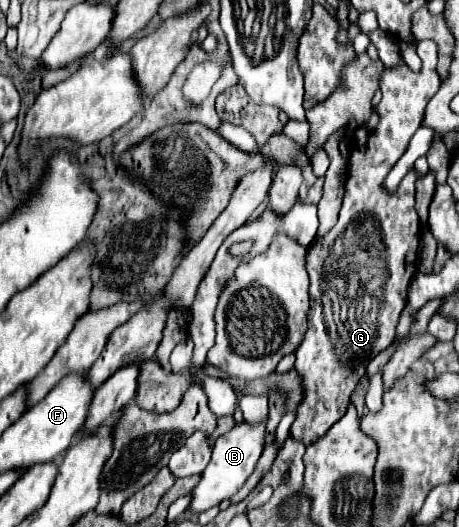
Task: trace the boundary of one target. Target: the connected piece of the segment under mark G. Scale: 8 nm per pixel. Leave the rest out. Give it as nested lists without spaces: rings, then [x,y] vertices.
[[[420,41],[418,57],[422,59],[422,69],[418,73],[410,71],[404,63],[396,67],[386,67],[380,75],[382,101],[372,111],[372,121],[368,123],[366,139],[354,139],[352,151],[346,165],[346,183],[342,207],[336,225],[322,237],[318,237],[306,249],[306,271],[310,275],[310,311],[308,311],[308,331],[300,349],[296,349],[296,371],[302,375],[304,401],[296,409],[296,421],[290,429],[290,437],[310,445],[318,441],[336,421],[340,421],[348,409],[350,395],[358,387],[360,379],[366,375],[366,365],[372,357],[384,351],[392,339],[398,325],[398,317],[406,305],[408,285],[416,273],[418,245],[420,245],[420,221],[414,209],[414,183],[418,179],[416,171],[400,181],[396,191],[388,191],[382,183],[394,163],[406,153],[408,141],[424,121],[424,109],[430,97],[440,87],[440,77],[436,73],[436,43]]]

